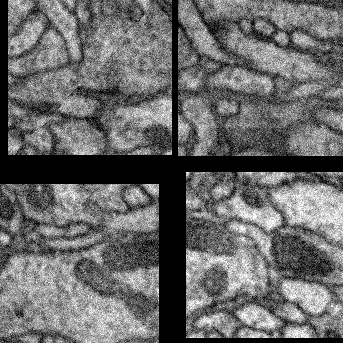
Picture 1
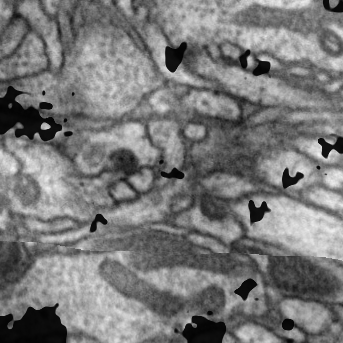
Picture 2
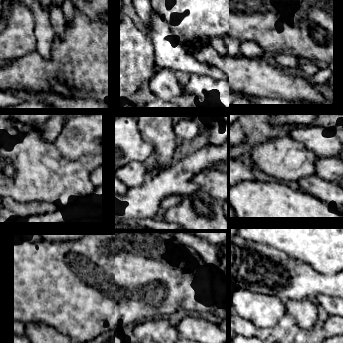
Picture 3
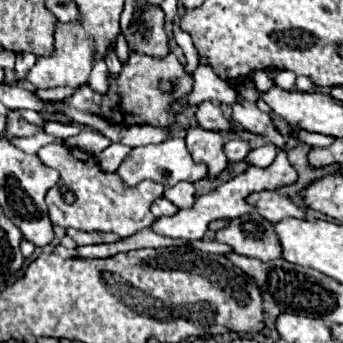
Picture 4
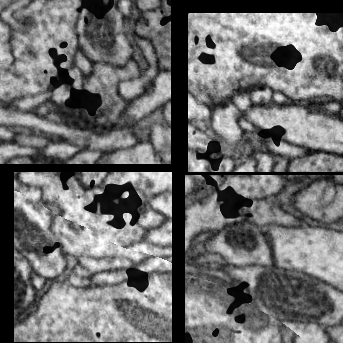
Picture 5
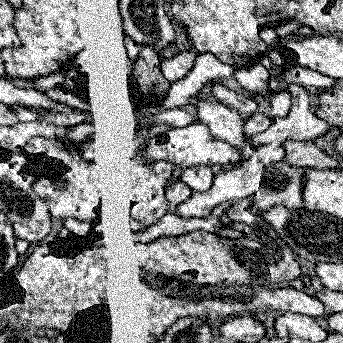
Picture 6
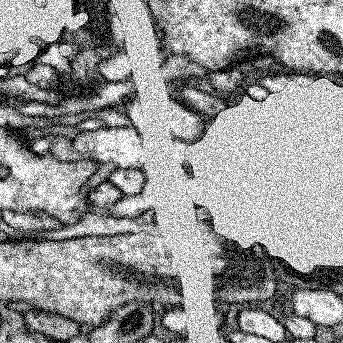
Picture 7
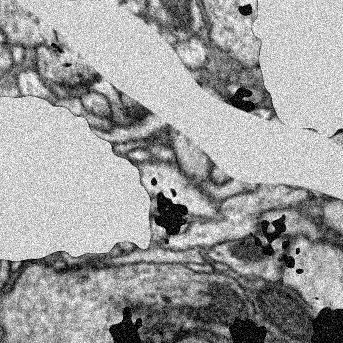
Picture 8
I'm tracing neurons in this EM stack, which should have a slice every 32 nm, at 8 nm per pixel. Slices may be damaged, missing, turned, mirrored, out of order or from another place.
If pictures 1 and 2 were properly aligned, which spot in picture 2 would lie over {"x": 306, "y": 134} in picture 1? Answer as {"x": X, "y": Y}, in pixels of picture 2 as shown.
{"x": 273, "y": 157}

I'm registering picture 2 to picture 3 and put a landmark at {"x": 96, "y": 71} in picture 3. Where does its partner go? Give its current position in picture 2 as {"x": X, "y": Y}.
{"x": 108, "y": 87}

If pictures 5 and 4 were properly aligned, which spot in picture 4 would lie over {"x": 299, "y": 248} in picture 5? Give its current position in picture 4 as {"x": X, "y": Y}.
{"x": 312, "y": 244}

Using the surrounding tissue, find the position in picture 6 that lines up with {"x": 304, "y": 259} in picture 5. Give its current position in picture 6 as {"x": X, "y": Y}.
{"x": 331, "y": 200}

